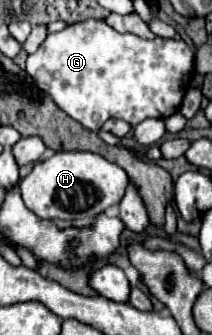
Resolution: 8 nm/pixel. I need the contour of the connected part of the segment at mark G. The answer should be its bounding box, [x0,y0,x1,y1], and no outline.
[27,19,195,131]

